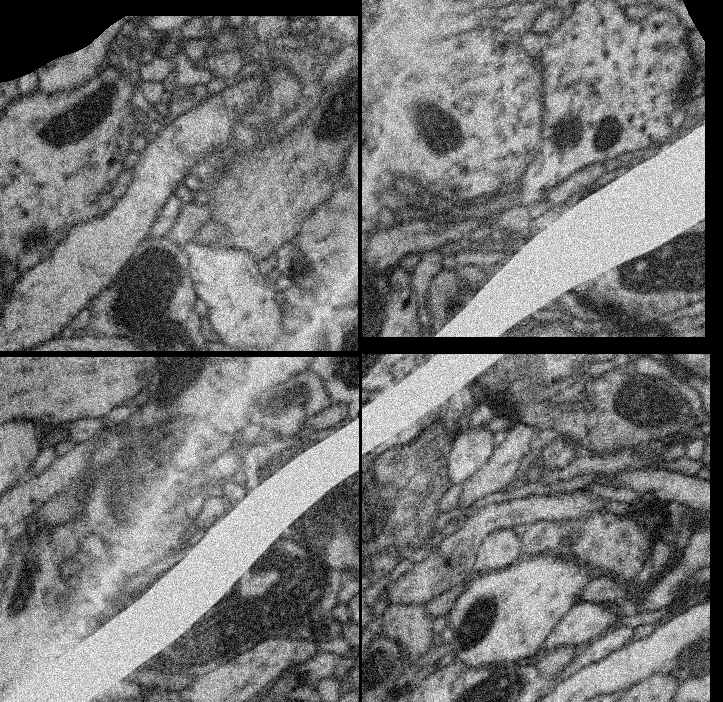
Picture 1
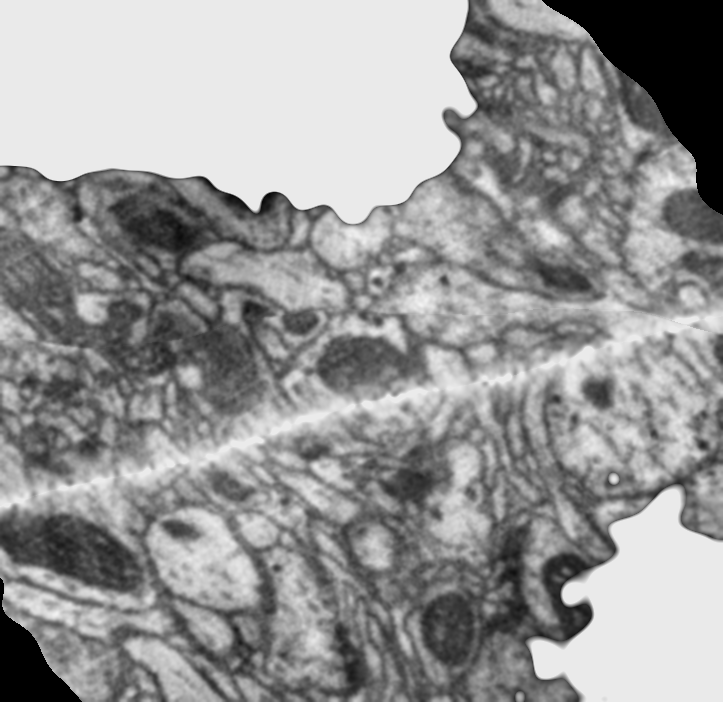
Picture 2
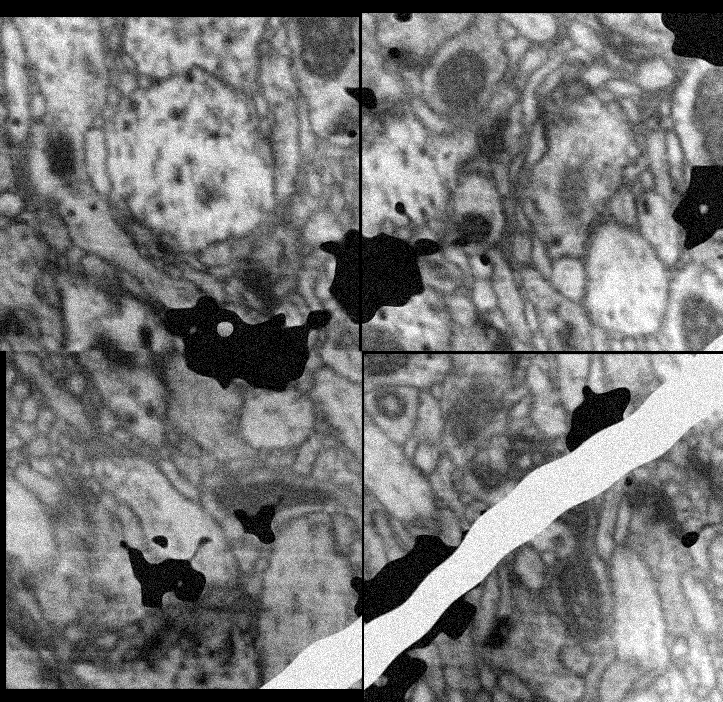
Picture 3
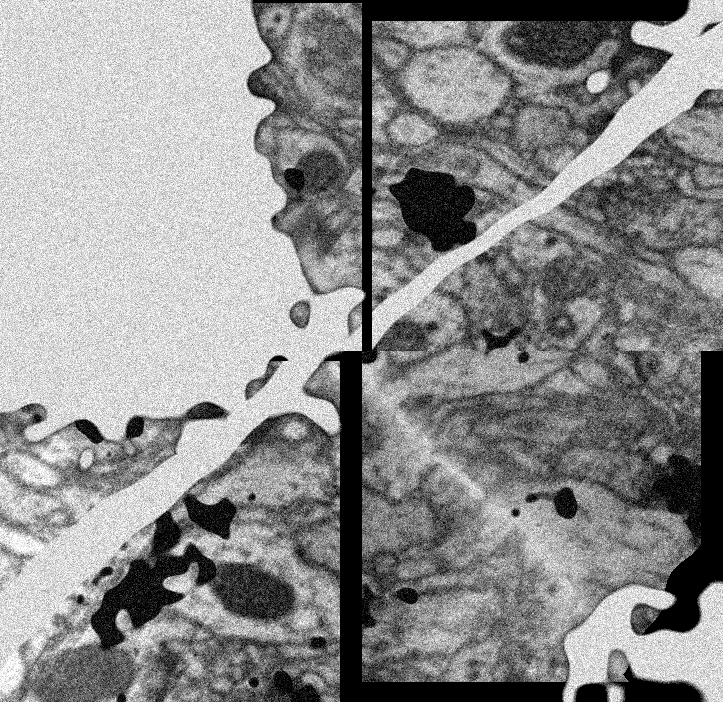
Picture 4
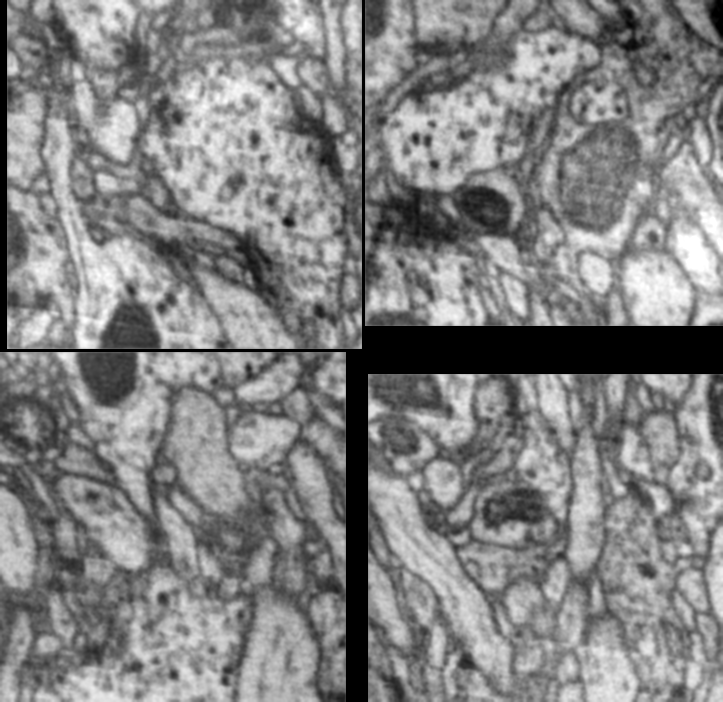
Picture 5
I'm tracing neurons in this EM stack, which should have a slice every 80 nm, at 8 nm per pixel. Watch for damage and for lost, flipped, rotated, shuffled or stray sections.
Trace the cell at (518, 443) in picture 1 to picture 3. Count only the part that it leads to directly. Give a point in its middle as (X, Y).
(513, 308)

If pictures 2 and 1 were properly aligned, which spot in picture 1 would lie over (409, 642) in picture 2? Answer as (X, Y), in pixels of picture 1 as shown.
(650, 444)

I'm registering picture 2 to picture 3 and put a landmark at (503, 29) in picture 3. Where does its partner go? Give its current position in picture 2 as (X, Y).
(444, 701)

